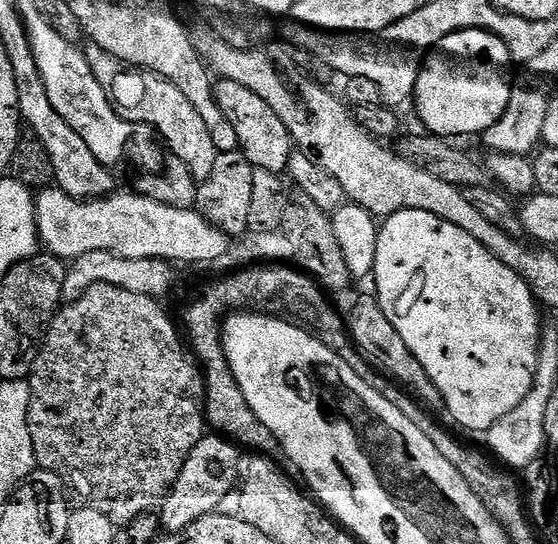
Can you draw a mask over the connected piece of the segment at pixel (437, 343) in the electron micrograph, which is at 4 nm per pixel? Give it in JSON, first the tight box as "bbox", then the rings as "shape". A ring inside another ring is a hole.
{"bbox":[372,211,540,430],"shape":[[[428,211],[396,212],[381,223],[373,278],[372,290],[380,308],[384,308],[384,316],[392,320],[412,356],[424,364],[424,372],[436,384],[445,409],[450,409],[451,416],[464,429],[490,430],[528,396],[538,363],[540,303],[516,272],[496,260],[463,228]]]}

